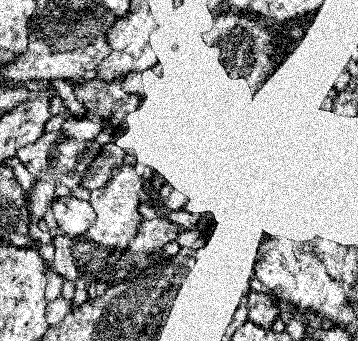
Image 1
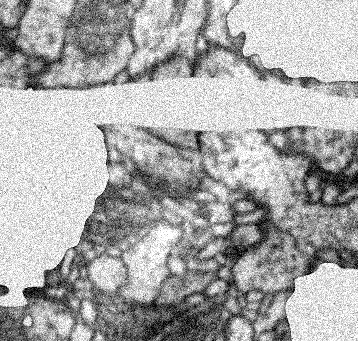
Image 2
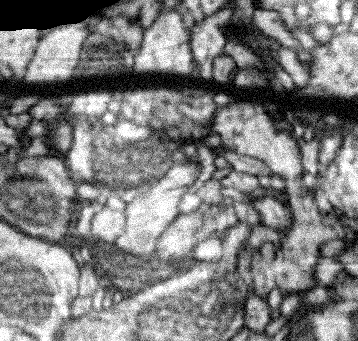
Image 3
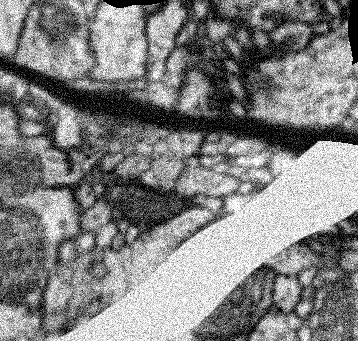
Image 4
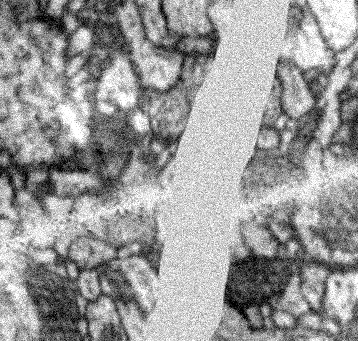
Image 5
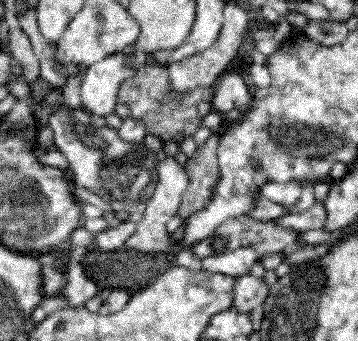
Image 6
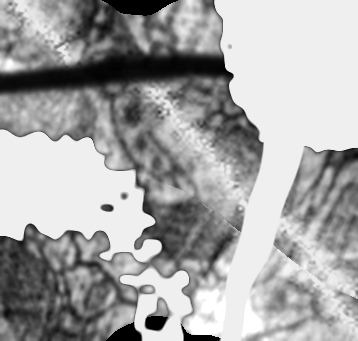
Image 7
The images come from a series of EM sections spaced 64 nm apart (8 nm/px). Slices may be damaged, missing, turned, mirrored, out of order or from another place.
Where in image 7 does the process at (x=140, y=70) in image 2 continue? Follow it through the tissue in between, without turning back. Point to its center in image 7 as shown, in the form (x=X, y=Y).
(x=205, y=48)

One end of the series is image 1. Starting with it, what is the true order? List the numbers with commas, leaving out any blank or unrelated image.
1, 2, 3, 4, 5, 6, 7

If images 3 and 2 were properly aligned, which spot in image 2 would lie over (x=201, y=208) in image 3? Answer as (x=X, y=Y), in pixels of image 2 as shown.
(x=186, y=270)

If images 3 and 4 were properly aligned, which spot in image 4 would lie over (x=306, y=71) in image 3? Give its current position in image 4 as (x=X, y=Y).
(x=276, y=76)

